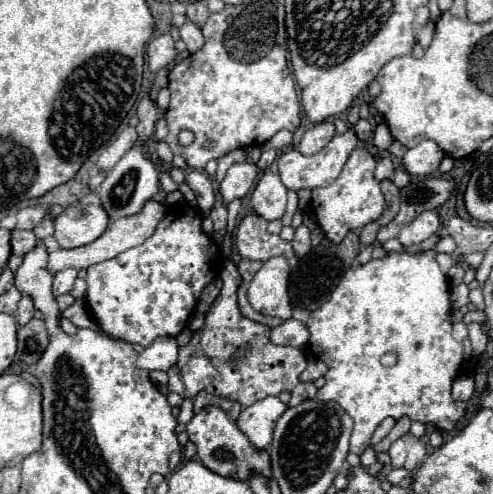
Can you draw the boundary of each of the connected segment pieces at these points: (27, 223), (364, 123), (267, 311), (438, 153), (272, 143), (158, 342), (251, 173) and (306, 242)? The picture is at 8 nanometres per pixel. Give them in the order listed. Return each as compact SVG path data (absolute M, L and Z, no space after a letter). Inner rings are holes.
M41 205L37 207L25 207L17 213L17 229L33 229L37 223L41 223L45 217L45 209Z
M359 119L359 123L357 123L353 129L355 129L355 135L357 135L361 141L367 141L367 139L373 135L371 123L369 123L367 119Z
M271 257L265 261L247 289L251 307L263 315L291 319L293 307L287 293L290 272L285 257Z
M421 141L403 155L403 167L411 175L433 175L439 171L443 151L435 141Z
M279 131L275 134L275 137L273 137L273 139L269 139L267 143L263 143L263 145L261 145L261 149L281 150L289 146L289 143L291 143L291 139L293 139L293 135L291 135L291 132Z
M159 337L139 355L135 365L147 371L169 371L177 363L177 353L179 345L173 337Z
M237 163L229 167L225 179L219 185L219 191L223 195L223 201L229 203L237 197L245 197L249 189L253 187L253 181L257 177L257 165L251 163Z
M301 225L297 231L295 231L295 237L291 241L293 245L293 251L297 257L305 257L309 251L311 251L311 239L309 239L309 229L305 225Z

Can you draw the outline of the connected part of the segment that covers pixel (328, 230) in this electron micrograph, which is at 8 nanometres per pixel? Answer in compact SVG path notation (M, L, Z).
M359 147L349 155L349 159L335 183L311 191L311 207L315 211L317 223L323 229L323 233L329 237L331 243L335 243L335 245L341 243L349 231L357 231L357 229L365 227L367 223L377 221L377 217L381 217L385 199L379 189L379 181L375 181L375 177L373 177L373 171L375 171L373 155L367 149Z

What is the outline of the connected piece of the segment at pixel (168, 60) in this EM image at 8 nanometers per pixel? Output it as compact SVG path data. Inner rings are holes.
M169 33L165 35L157 35L149 41L147 45L147 61L149 61L149 69L153 73L157 73L159 69L171 65L177 57L177 49L173 45L173 39Z

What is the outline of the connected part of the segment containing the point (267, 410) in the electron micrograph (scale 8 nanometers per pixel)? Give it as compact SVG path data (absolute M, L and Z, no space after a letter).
M265 397L241 411L237 427L249 437L253 447L267 449L273 437L273 427L285 409L287 405L281 403L279 397Z

